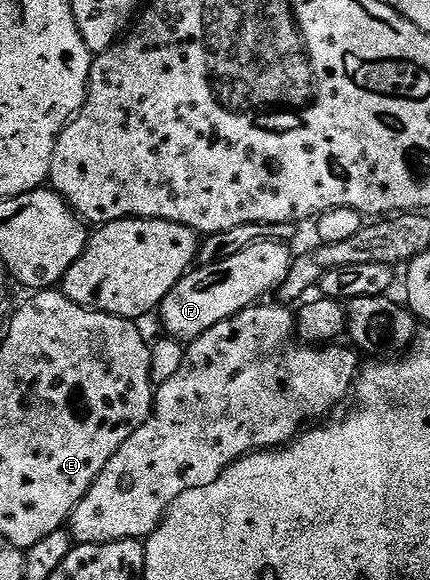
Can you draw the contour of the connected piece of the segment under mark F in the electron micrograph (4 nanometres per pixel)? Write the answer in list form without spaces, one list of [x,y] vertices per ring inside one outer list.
[[[264,239],[245,247],[245,251],[233,255],[233,259],[221,259],[188,271],[171,288],[161,306],[166,336],[184,343],[196,341],[209,327],[217,327],[217,323],[237,315],[242,309],[262,302],[266,293],[278,290],[291,270],[293,252],[287,245],[290,244],[279,239]]]

